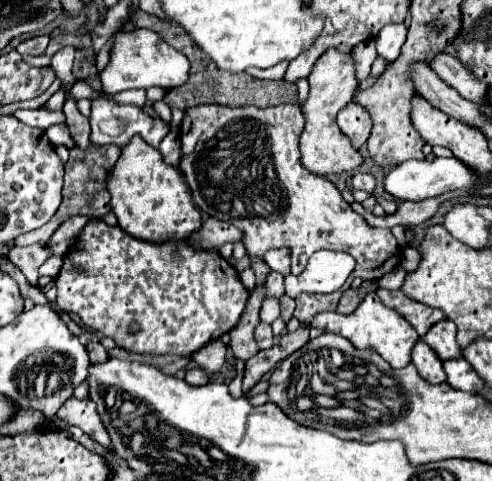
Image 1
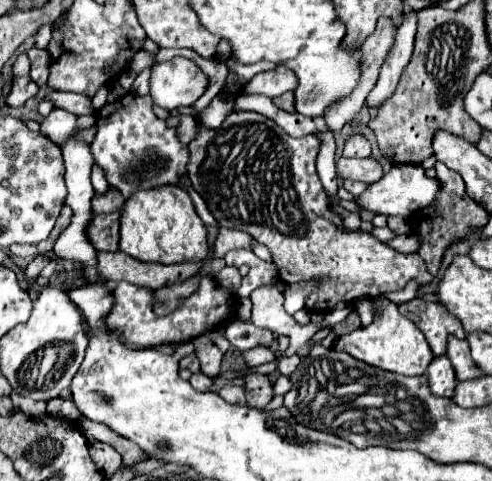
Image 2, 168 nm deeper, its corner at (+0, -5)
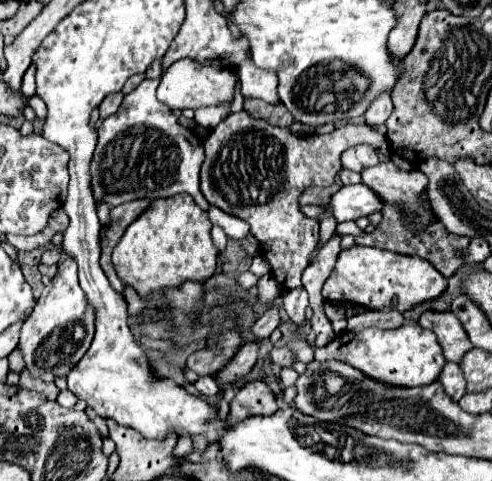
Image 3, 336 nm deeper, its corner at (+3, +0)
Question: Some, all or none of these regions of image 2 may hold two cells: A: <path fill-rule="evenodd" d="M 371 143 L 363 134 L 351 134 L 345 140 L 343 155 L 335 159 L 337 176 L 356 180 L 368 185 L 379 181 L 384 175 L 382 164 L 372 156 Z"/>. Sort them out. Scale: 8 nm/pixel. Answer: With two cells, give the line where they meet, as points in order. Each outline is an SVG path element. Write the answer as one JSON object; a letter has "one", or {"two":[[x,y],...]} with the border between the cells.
{"A":{"two":[[342,156],[356,157],[370,157]]}}

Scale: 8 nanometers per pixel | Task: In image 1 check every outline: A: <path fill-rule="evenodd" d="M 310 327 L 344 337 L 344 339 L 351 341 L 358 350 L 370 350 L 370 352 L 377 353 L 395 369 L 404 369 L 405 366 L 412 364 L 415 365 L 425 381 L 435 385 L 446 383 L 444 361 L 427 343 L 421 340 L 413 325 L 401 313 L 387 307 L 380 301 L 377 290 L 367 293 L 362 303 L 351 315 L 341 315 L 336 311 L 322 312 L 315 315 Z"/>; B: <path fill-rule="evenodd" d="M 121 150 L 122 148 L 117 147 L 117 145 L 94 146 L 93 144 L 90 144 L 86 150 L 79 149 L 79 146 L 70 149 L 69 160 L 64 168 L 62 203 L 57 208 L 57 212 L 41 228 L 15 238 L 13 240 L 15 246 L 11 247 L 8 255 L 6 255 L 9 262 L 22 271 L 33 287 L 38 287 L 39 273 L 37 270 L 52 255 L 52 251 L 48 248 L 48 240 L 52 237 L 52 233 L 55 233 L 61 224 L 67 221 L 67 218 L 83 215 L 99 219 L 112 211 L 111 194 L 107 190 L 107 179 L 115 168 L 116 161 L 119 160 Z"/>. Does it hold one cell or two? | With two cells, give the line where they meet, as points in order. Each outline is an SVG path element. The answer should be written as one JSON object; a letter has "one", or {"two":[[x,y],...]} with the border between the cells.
{"A":{"two":[[420,340],[412,347],[410,354],[412,363]]},"B":{"two":[[47,242],[39,241],[25,246],[15,246]]}}

